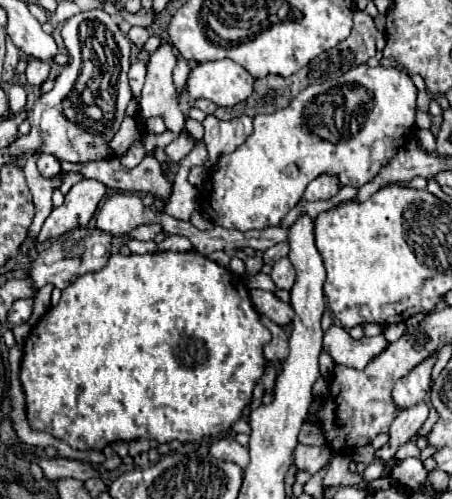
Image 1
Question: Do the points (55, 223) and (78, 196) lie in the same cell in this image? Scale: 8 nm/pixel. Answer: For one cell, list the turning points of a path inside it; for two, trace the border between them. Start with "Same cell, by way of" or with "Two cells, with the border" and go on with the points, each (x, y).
Same cell, by way of (69, 214)

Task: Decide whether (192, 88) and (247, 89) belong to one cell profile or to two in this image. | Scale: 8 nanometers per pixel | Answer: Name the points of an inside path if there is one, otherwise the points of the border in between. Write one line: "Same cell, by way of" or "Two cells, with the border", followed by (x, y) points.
Same cell, by way of (220, 86)

